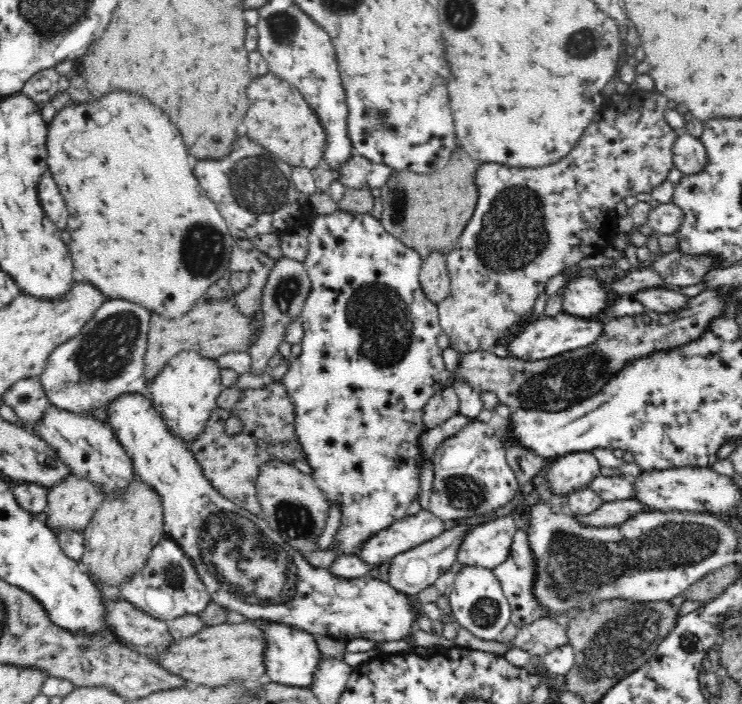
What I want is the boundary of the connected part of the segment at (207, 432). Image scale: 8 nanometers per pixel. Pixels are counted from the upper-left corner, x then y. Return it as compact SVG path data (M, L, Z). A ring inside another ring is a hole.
M281 382L271 383L263 390L242 391L238 404L231 411L214 408L204 424L204 430L187 443L210 484L223 497L252 514L260 512L260 501L256 498L254 486L259 468L274 458L288 463L304 459L304 452L295 435L294 404ZM232 413L244 424L242 432L224 432L223 424Z

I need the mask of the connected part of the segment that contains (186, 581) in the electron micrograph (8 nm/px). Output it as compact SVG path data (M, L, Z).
M166 535L162 536L159 543L150 550L144 566L130 578L118 582L116 587L122 599L165 622L180 616L196 615L202 612L211 600L211 594L196 572L192 559L186 556L176 541Z

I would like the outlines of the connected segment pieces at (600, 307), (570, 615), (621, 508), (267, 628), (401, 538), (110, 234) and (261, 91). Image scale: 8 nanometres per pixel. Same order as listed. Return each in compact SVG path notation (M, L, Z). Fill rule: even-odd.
M574 274L567 280L560 292L563 296L562 311L582 318L598 318L612 300L610 292L605 290L590 274Z
M517 531L514 534L513 543L511 544L510 554L507 559L493 568L493 573L498 577L501 587L503 588L503 593L507 596L509 600L509 605L511 606L511 618L510 622L516 625L516 628L522 628L524 625L530 624L539 618L550 617L554 619L559 616L562 618L573 619L578 616L582 610L580 608L568 608L560 614L553 614L539 603L539 600L535 598L533 593L533 588L535 585L535 578L537 577L537 564L534 553L530 548L530 539L528 539L528 534L524 531Z
M635 498L619 501L603 501L594 512L590 514L573 514L578 525L582 527L619 527L629 518L639 515L640 513L654 511L653 508L642 504Z
M258 620L256 625L264 631L264 668L267 680L288 686L308 687L314 678L314 668L320 662L320 649L314 641L314 635L287 624L278 624L271 620Z
M422 508L416 514L396 520L374 538L370 538L362 545L359 558L368 564L381 565L401 552L437 538L444 530L443 520L429 509Z
M120 90L120 92L108 92L106 96L90 104L82 106L66 104L52 115L50 121L47 121L46 152L47 156L50 156L47 160L47 170L54 176L60 194L66 200L66 208L70 212L68 220L70 244L67 248L73 261L73 278L76 281L90 282L94 287L100 288L106 296L140 304L151 313L157 312L167 318L180 318L194 307L198 300L204 298L211 284L228 274L230 252L235 238L229 233L228 225L216 205L207 198L206 191L202 192L196 176L192 174L192 166L188 164L188 150L180 138L178 128L170 124L168 116L160 108L156 108L150 100Z
M266 74L250 82L248 98L250 108L244 116L248 138L264 146L277 160L283 160L291 167L312 169L324 165L323 154L327 141L325 128L322 128L318 116L294 86L286 84L274 74Z

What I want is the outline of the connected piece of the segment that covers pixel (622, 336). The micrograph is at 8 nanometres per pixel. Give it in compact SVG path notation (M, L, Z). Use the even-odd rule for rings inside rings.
M705 290L694 298L689 298L687 306L675 312L645 310L636 316L613 318L605 323L602 336L592 344L544 360L520 360L512 354L499 357L492 350L476 350L463 354L455 370L455 378L465 380L480 394L496 394L498 402L512 411L524 407L558 412L594 397L630 360L642 358L654 350L668 350L697 340L709 328L709 323L724 311L723 296L718 292Z

